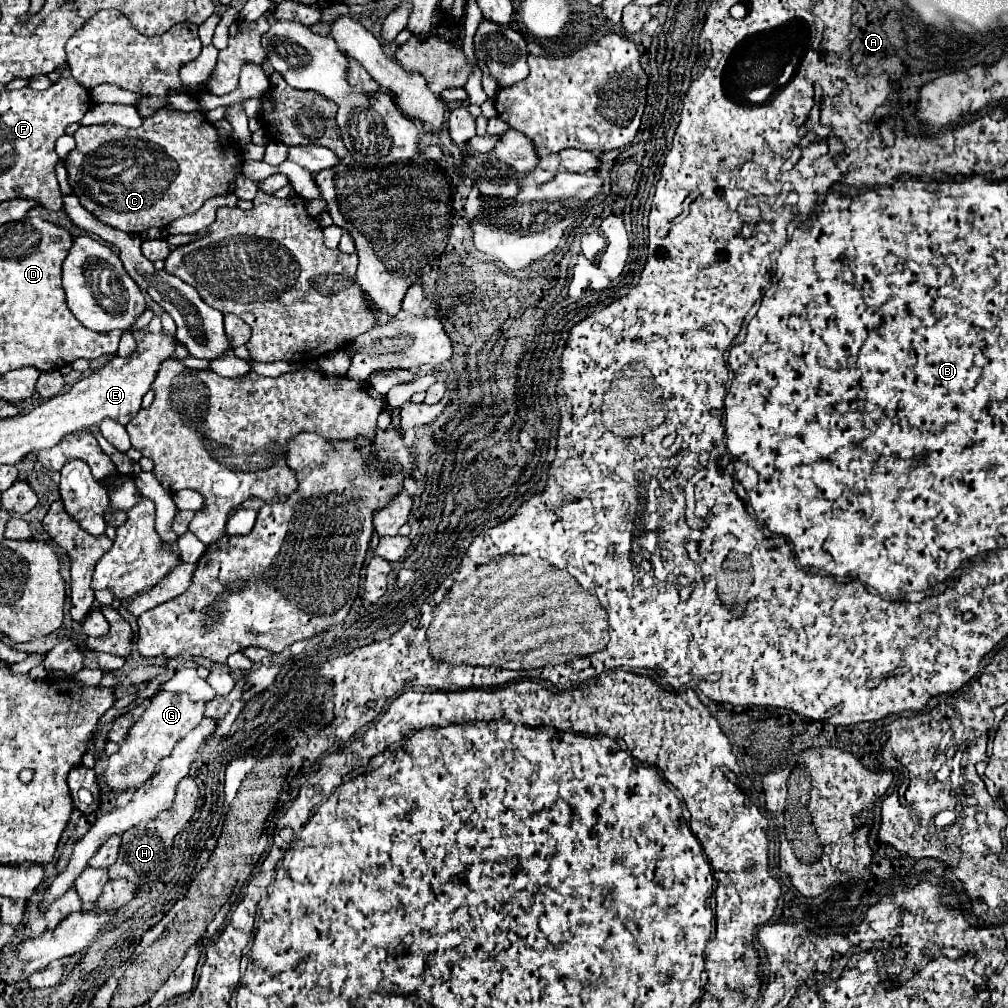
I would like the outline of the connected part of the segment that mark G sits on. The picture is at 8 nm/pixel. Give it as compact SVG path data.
M159 691L153 697L151 705L145 709L143 717L139 717L129 727L129 733L121 741L119 751L107 757L107 767L103 771L107 787L113 793L123 793L123 791L139 789L141 785L145 785L145 781L153 777L157 763L173 751L175 743L201 723L203 713L205 713L205 703L191 701L187 693Z

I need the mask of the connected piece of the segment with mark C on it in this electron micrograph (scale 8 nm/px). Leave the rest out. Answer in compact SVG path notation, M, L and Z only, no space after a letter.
M163 107L145 117L143 125L137 129L111 123L91 125L81 127L73 137L77 147L65 161L73 193L99 221L125 233L139 233L149 227L167 227L171 221L199 211L207 199L231 193L235 187L235 169L243 163L239 145L233 139L221 139L201 111L183 113Z

